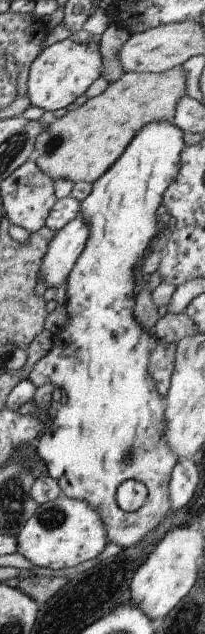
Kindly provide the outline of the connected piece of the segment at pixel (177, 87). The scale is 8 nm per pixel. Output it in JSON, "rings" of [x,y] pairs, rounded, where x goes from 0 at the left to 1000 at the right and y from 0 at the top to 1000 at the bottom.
{"rings":[[[883,103],[771,115],[615,114],[473,151],[220,199],[146,246],[249,287],[283,281],[454,287],[590,246],[639,219],[722,194],[834,194],[863,159],[902,150],[907,114]]]}

